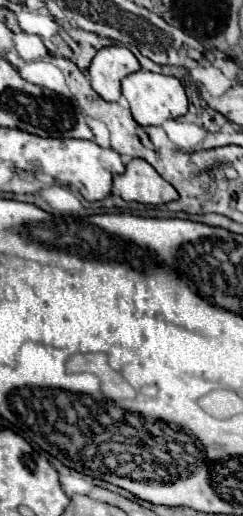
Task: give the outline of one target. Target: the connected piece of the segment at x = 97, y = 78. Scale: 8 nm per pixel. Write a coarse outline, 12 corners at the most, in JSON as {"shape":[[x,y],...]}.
{"shape":[[126,46],[96,52],[88,74],[108,102],[120,98],[120,80],[140,70]]}

